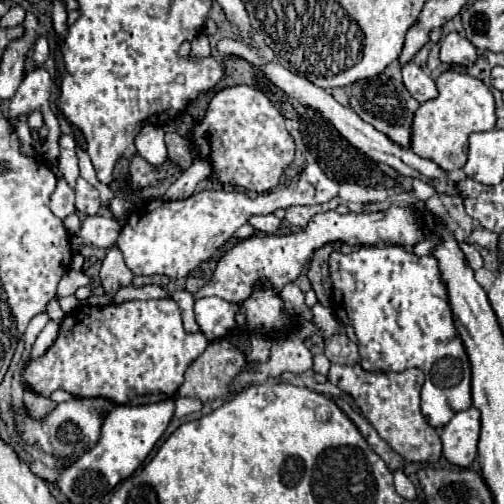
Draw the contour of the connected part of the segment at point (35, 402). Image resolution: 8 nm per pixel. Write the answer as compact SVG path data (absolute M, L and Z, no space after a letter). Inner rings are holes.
M25 392L25 398L23 398L23 404L27 406L29 414L35 416L35 418L43 418L47 412L51 412L51 408L55 408L55 402L51 402L49 398L43 398L35 392Z

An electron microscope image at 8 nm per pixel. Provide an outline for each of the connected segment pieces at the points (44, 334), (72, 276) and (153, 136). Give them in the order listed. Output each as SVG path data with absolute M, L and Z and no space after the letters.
M49 322L49 324L41 330L39 338L37 338L37 340L35 340L35 344L33 344L33 352L31 352L33 360L45 354L45 350L55 342L57 334L59 334L59 324L55 324L55 322Z
M69 270L67 276L63 276L63 280L59 282L57 286L57 298L65 298L65 296L71 296L75 294L77 288L81 286L87 286L91 282L89 276L85 276L83 272L75 272L75 270Z
M151 124L143 126L135 138L137 154L143 156L153 166L165 164L167 162L167 146L165 146L163 136L165 136L165 132L161 126L151 126Z

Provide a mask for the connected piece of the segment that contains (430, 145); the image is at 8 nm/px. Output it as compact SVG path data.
M447 70L437 78L439 96L427 100L419 106L413 116L413 134L411 134L411 150L417 156L433 160L445 172L463 168L467 162L467 138L471 132L493 130L495 128L495 100L491 90L479 80L469 76L463 70Z

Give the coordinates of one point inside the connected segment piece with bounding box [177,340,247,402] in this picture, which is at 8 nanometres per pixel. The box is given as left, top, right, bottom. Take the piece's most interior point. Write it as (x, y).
(208, 377)

